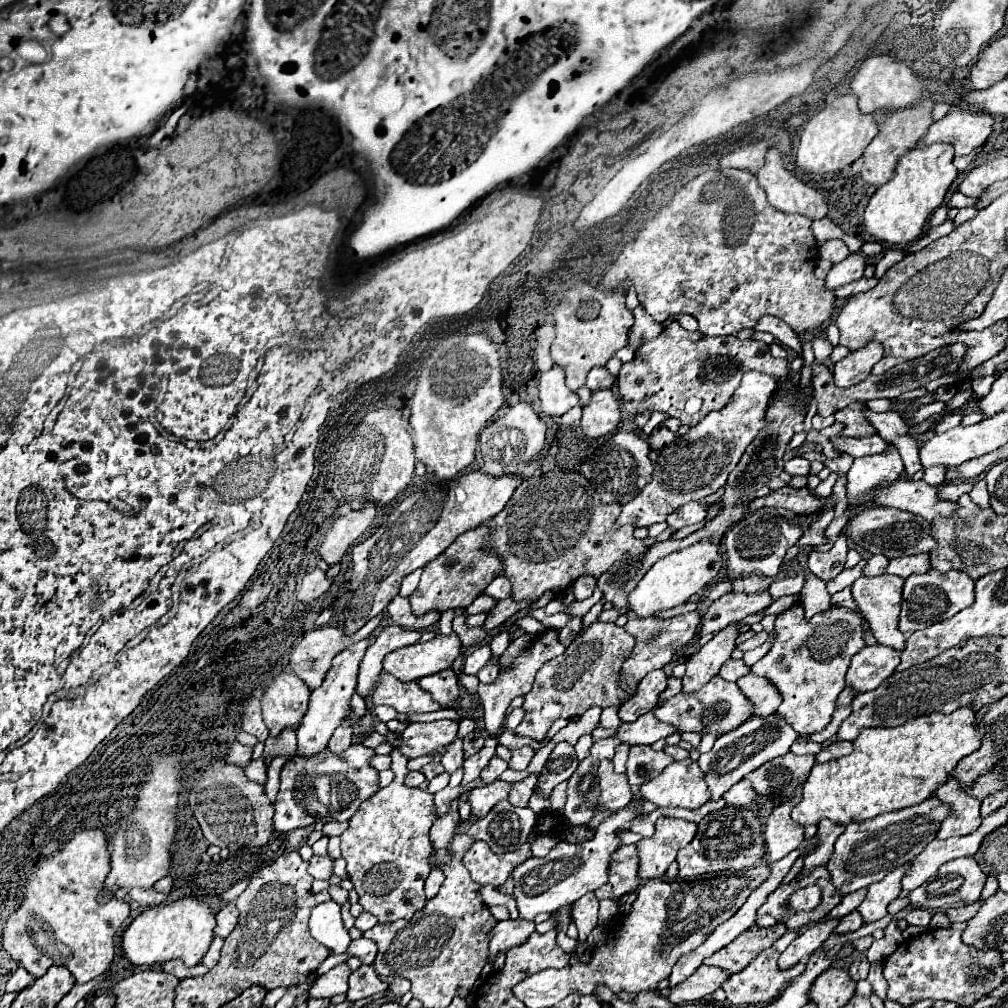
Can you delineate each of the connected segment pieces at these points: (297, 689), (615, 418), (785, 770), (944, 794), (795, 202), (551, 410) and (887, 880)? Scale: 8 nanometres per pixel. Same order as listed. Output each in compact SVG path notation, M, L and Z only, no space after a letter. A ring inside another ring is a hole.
M280 673L262 695L262 717L266 727L270 729L270 737L278 737L286 727L296 727L308 711L308 699L310 689L302 679L296 679L296 675L292 673Z
M596 391L588 405L584 405L582 433L590 439L612 435L620 421L618 401L612 391Z
M790 751L788 755L776 757L760 765L756 771L748 773L746 779L752 783L758 795L792 797L802 789L814 763L816 763L814 755L800 757Z
M954 778L946 781L938 791L936 797L950 803L954 813L952 817L948 817L938 831L938 839L948 839L948 837L962 837L962 835L970 835L976 831L976 827L980 827L982 817L980 817L980 801L962 793L958 789L958 781Z
M776 149L768 151L766 163L756 177L774 209L782 213L806 215L812 221L826 217L828 207L822 195L816 189L804 185L790 171L786 171L780 153Z
M554 365L540 377L538 389L540 389L540 411L550 419L562 417L568 409L580 403L578 395L566 387L564 369L558 365Z
M906 865L900 867L900 869L890 871L882 881L872 883L868 887L868 895L866 895L866 899L858 907L858 913L862 915L864 923L874 923L874 921L878 921L878 919L888 915L886 907L900 893L900 889L902 889L900 887L900 879L902 879L904 871L906 871Z

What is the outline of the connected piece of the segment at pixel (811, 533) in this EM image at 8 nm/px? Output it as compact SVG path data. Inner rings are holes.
M834 507L832 511L822 512L818 521L811 525L811 527L804 532L800 541L796 544L798 547L802 548L807 545L823 545L828 542L825 537L825 529L832 521L832 516L834 518Z

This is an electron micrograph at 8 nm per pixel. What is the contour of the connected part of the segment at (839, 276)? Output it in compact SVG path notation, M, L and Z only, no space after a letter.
M850 253L848 259L844 259L844 263L838 263L830 269L828 277L826 277L826 289L834 291L838 287L844 287L856 279L860 279L864 275L864 267L866 267L866 259L862 253Z

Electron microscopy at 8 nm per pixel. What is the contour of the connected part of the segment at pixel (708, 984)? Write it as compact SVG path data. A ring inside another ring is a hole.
M700 965L692 977L688 977L684 983L680 983L680 987L674 987L672 991L668 991L668 999L672 1003L690 1003L690 1001L698 1001L706 995L712 995L716 989L720 989L724 985L724 981L728 981L728 971L720 969L720 967L706 967Z

